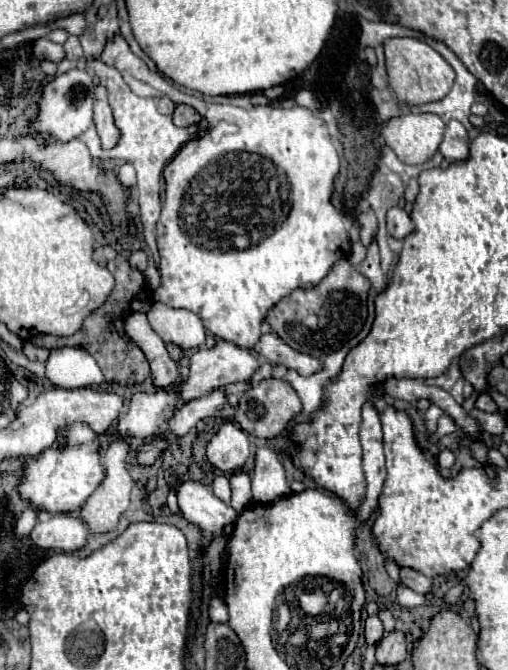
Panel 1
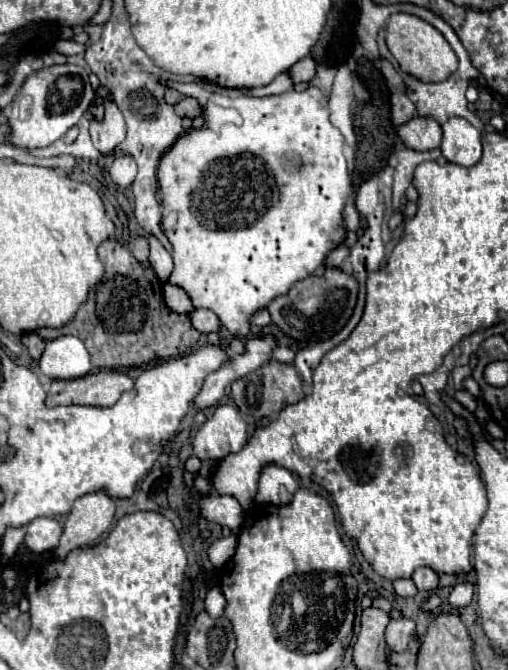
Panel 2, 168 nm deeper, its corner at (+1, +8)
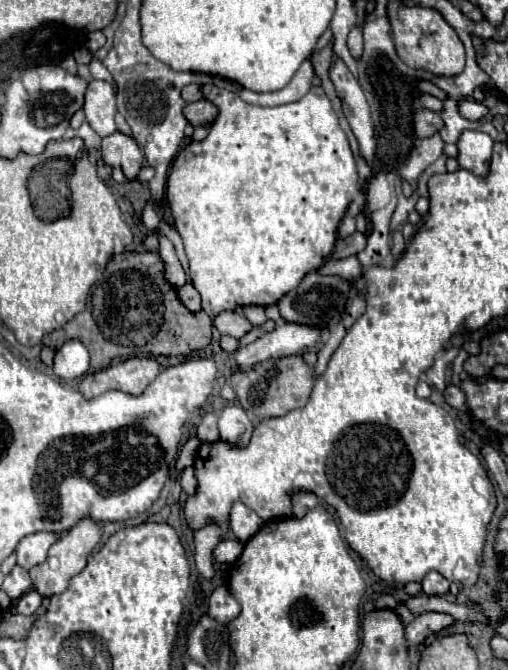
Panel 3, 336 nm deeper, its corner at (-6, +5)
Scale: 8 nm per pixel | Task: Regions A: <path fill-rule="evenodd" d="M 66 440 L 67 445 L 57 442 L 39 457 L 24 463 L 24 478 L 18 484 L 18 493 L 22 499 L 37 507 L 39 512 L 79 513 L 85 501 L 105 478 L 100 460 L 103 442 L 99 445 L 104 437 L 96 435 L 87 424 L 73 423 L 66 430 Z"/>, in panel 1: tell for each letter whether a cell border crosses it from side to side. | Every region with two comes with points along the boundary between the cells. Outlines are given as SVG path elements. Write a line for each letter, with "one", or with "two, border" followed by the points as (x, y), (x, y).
A: one

